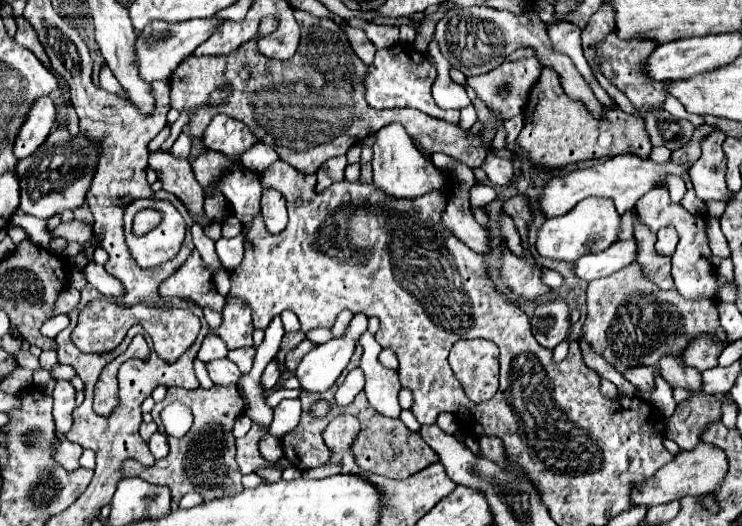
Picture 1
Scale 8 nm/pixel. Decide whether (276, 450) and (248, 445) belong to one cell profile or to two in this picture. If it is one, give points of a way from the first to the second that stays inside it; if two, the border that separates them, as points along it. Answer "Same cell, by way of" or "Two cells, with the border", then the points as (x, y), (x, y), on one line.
Two cells, with the border (269, 432), (260, 441), (259, 448), (262, 457), (266, 459), (266, 461), (269, 461), (274, 465)

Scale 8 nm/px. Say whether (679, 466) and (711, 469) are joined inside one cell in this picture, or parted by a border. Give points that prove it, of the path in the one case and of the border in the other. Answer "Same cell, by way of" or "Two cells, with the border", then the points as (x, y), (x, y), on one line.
Same cell, by way of (695, 468)

